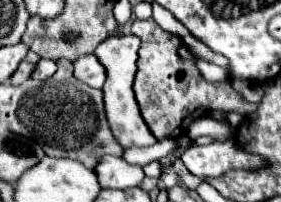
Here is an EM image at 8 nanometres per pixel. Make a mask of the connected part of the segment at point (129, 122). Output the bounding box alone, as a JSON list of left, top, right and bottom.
[94,33,156,147]

